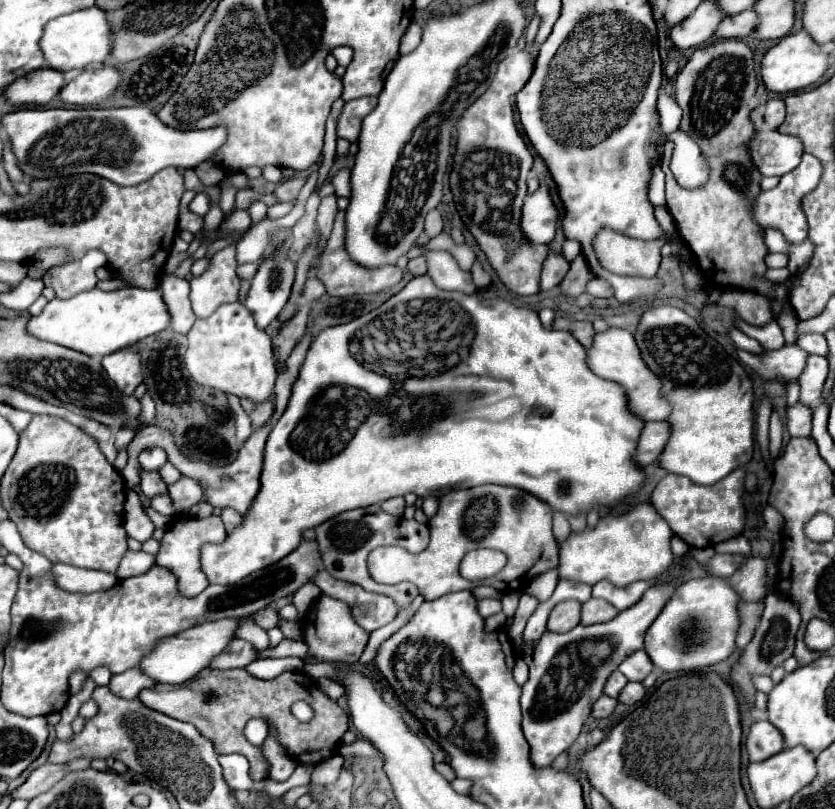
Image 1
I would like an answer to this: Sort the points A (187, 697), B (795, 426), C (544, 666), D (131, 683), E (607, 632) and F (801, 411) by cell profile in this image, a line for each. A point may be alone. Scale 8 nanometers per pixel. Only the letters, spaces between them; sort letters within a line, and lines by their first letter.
A
B F
C E
D

